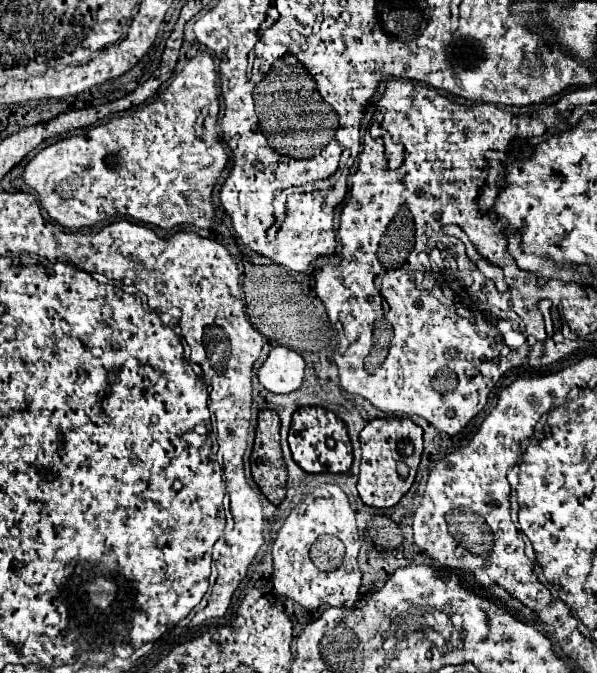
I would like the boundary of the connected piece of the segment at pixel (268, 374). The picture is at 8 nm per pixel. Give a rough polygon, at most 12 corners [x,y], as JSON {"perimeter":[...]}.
{"perimeter":[[275,346],[259,368],[259,382],[289,394],[303,382],[305,360]]}

